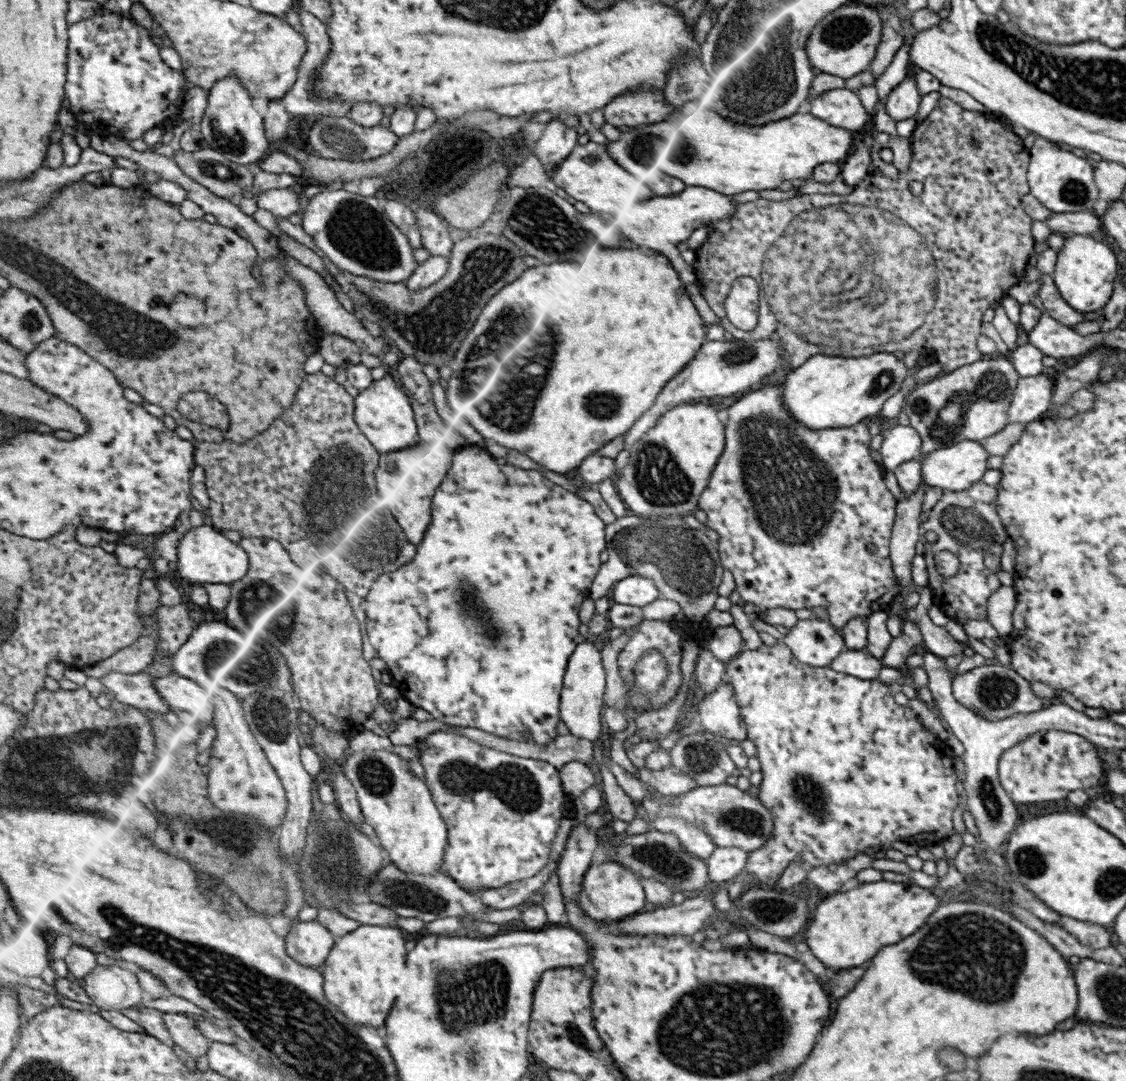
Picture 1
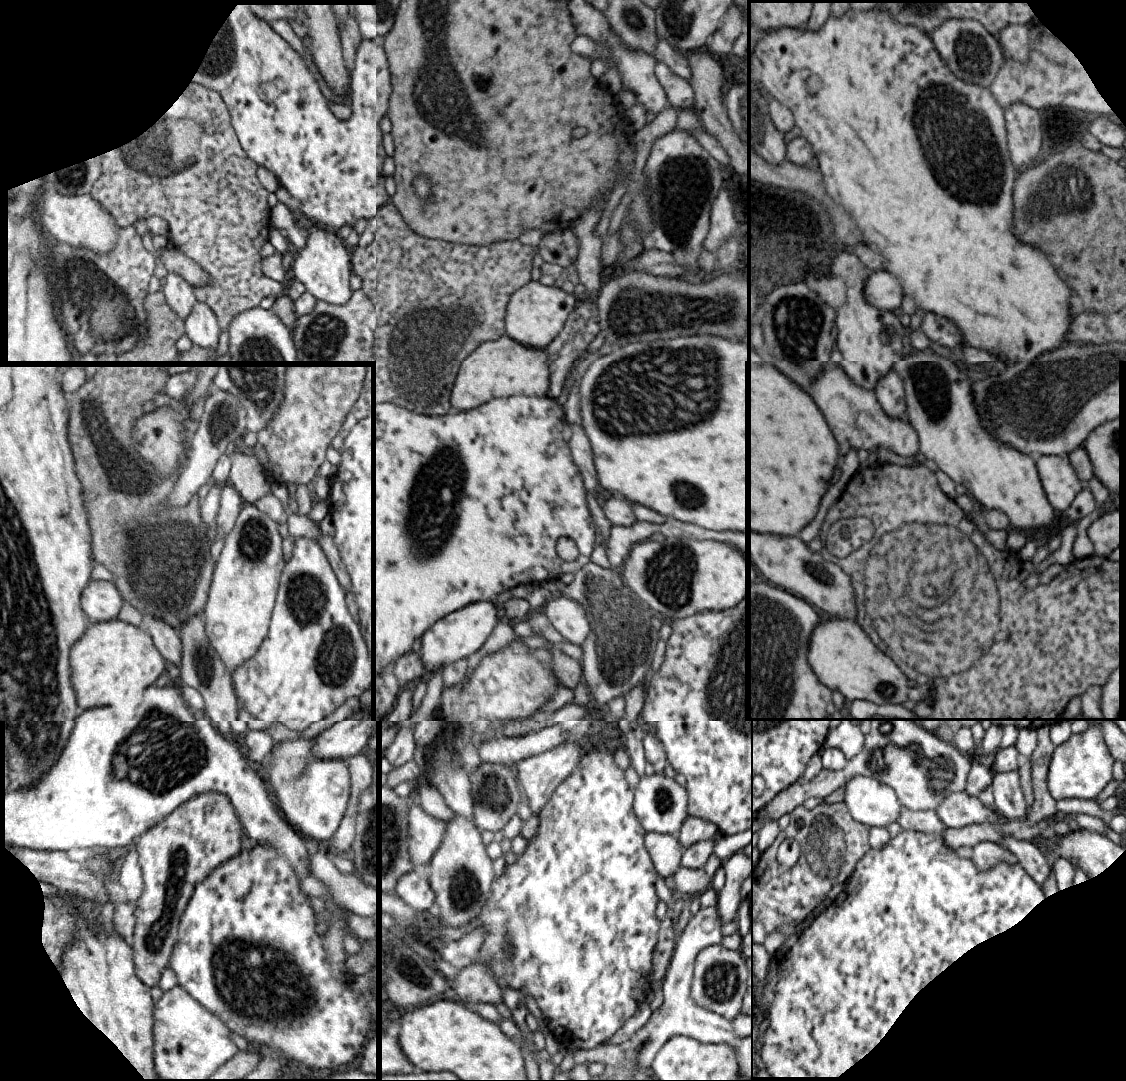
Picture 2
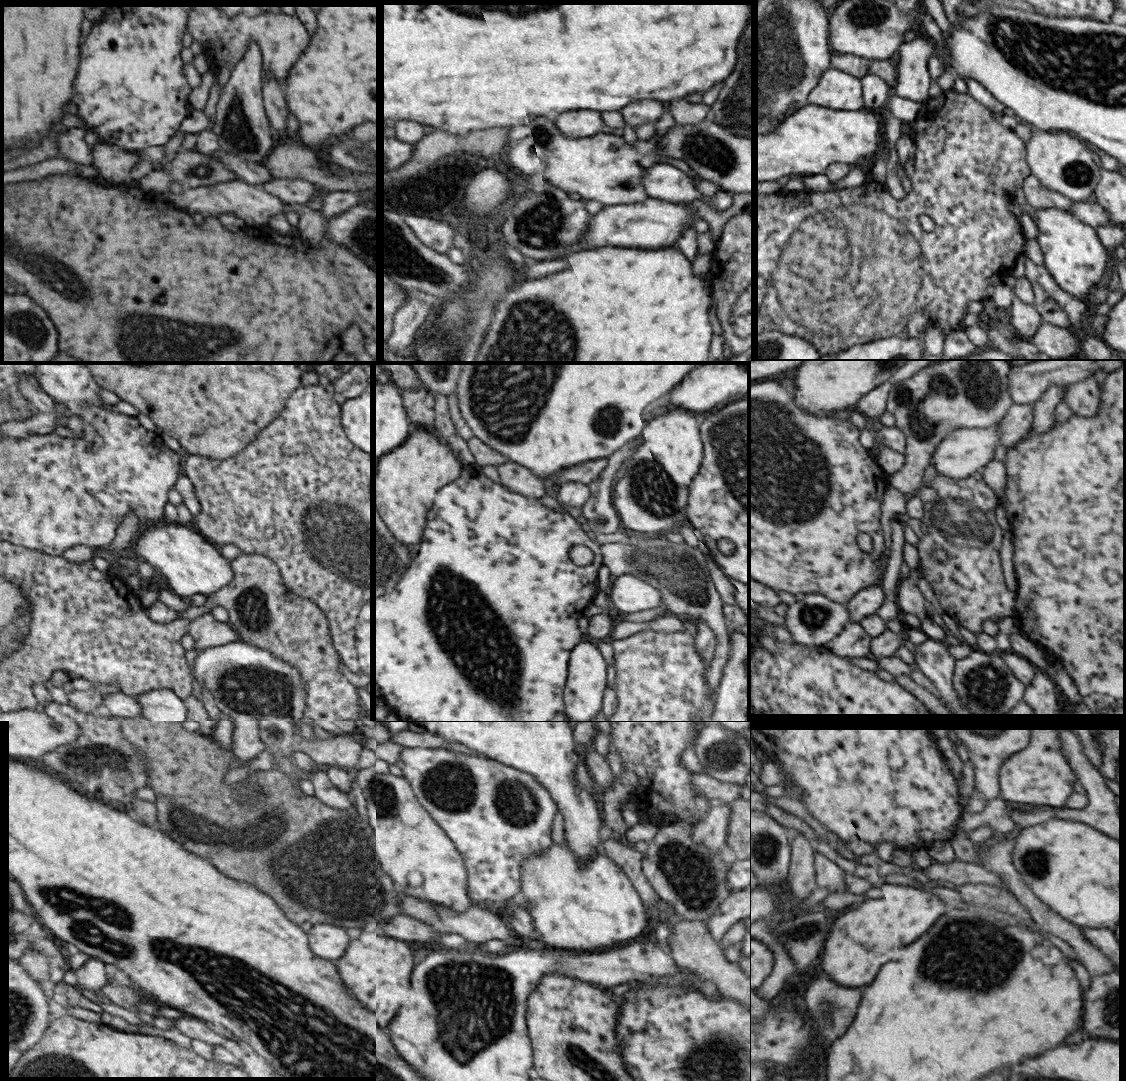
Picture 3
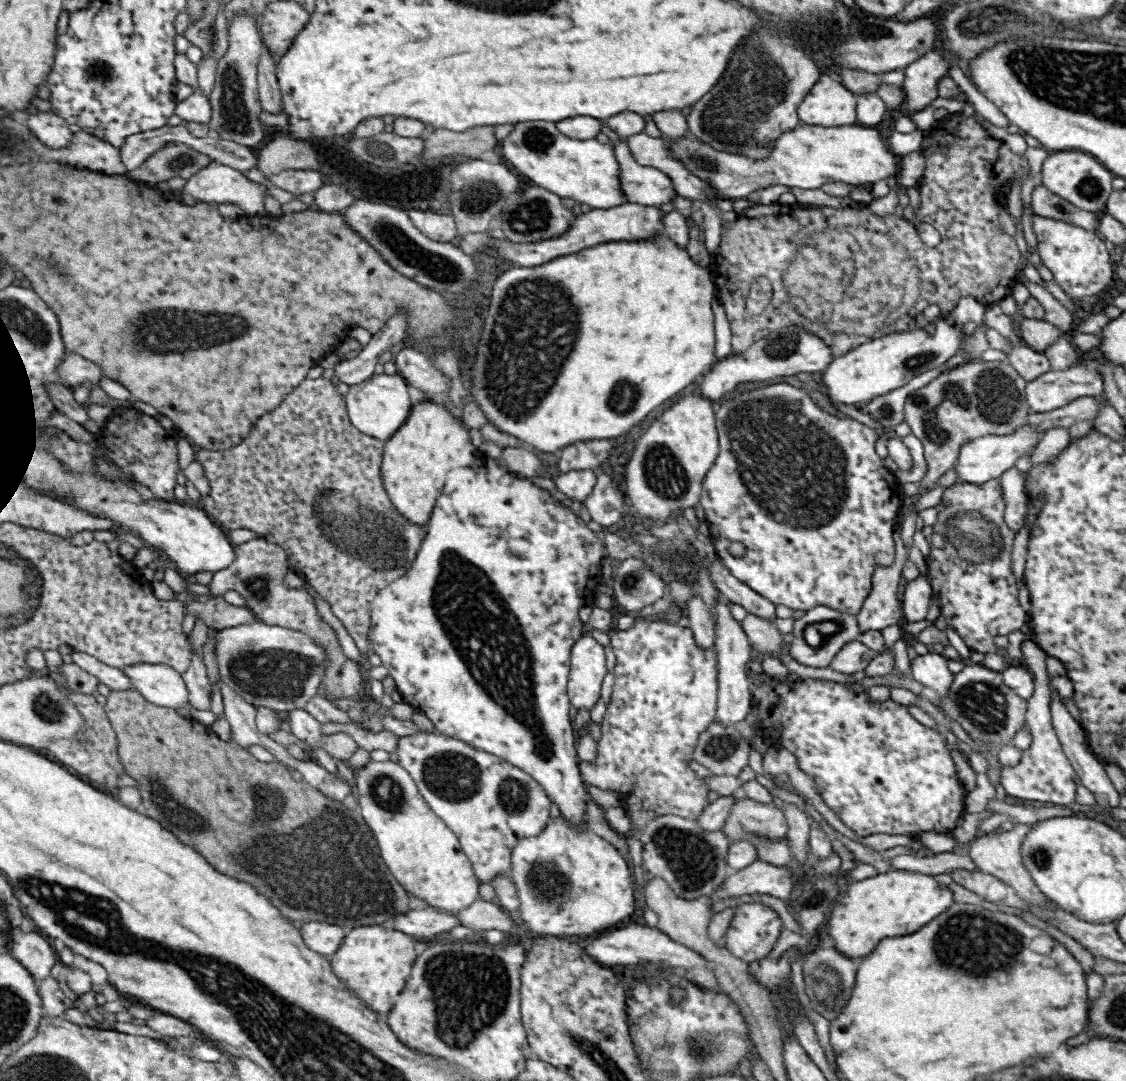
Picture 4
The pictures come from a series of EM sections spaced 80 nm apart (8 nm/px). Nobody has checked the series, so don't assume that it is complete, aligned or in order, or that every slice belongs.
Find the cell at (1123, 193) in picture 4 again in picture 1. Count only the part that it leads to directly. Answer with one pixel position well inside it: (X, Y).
(1119, 222)

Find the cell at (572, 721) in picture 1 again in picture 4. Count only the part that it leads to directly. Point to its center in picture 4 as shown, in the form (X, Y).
(589, 663)

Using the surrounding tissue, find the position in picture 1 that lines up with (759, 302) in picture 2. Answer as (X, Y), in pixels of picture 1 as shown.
(495, 237)

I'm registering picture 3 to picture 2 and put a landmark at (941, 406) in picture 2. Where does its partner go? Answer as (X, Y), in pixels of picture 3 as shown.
(714, 150)

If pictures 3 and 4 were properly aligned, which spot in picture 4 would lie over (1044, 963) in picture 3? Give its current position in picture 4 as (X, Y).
(1045, 959)

